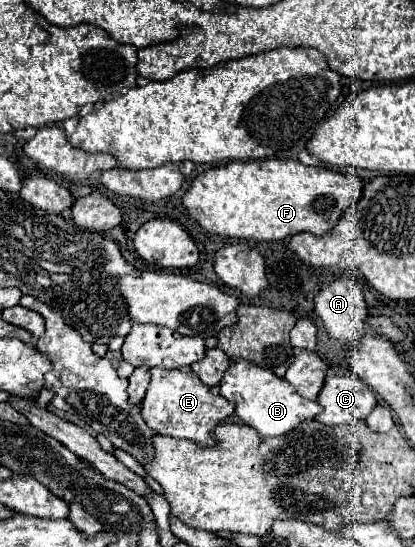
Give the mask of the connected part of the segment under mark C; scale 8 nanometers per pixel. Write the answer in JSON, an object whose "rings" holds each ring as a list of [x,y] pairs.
{"rings":[[[330,376],[318,394],[322,414],[316,418],[322,424],[348,424],[366,418],[376,406],[376,396],[358,376]]]}

